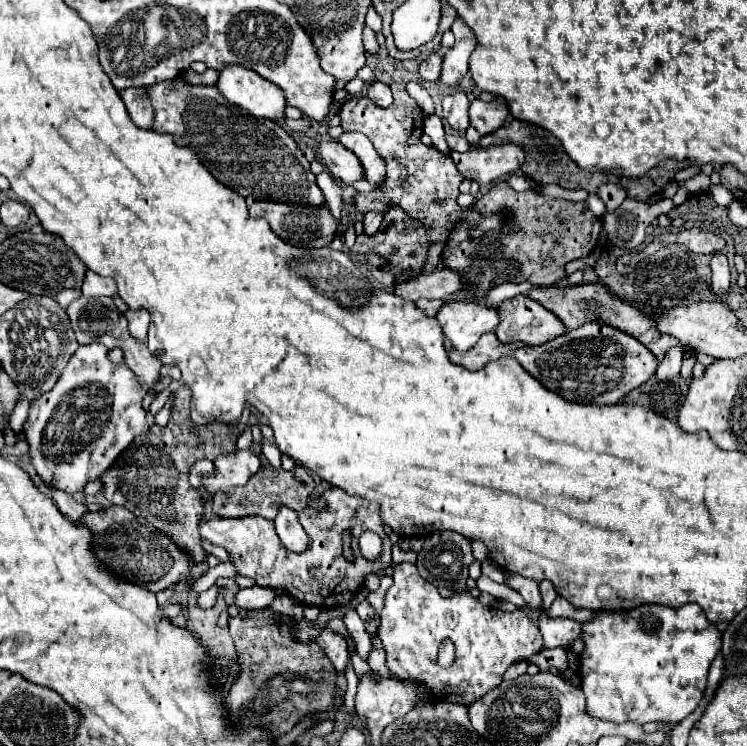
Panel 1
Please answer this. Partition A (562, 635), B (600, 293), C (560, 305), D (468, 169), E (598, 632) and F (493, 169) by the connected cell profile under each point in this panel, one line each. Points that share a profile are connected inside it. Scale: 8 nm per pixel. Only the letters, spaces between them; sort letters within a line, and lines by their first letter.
A
B C
D F
E

